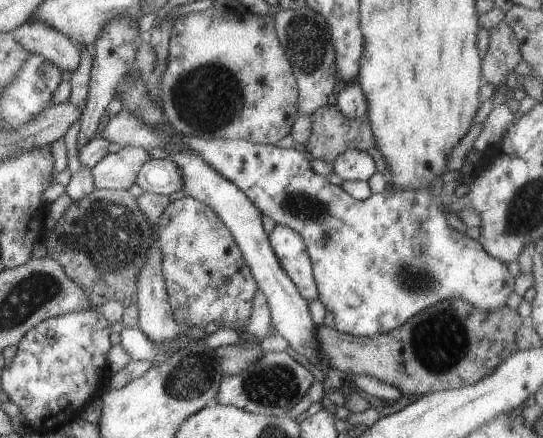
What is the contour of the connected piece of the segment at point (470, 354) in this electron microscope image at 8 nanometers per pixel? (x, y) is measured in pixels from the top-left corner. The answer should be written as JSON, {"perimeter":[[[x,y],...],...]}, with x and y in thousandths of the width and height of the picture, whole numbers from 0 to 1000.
{"perimeter":[[[816,680],[812,689],[801,689],[768,717],[761,717],[724,753],[709,763],[694,763],[687,772],[657,769],[624,758],[600,742],[580,747],[580,781],[584,781],[584,813],[602,836],[637,849],[641,856],[669,856],[692,863],[698,872],[709,872],[716,881],[733,888],[740,902],[794,900],[796,895],[831,890],[864,881],[893,863],[919,836],[934,813],[954,801],[948,779],[948,758],[965,737],[950,708],[926,699],[919,708],[878,708],[853,680]]]}

